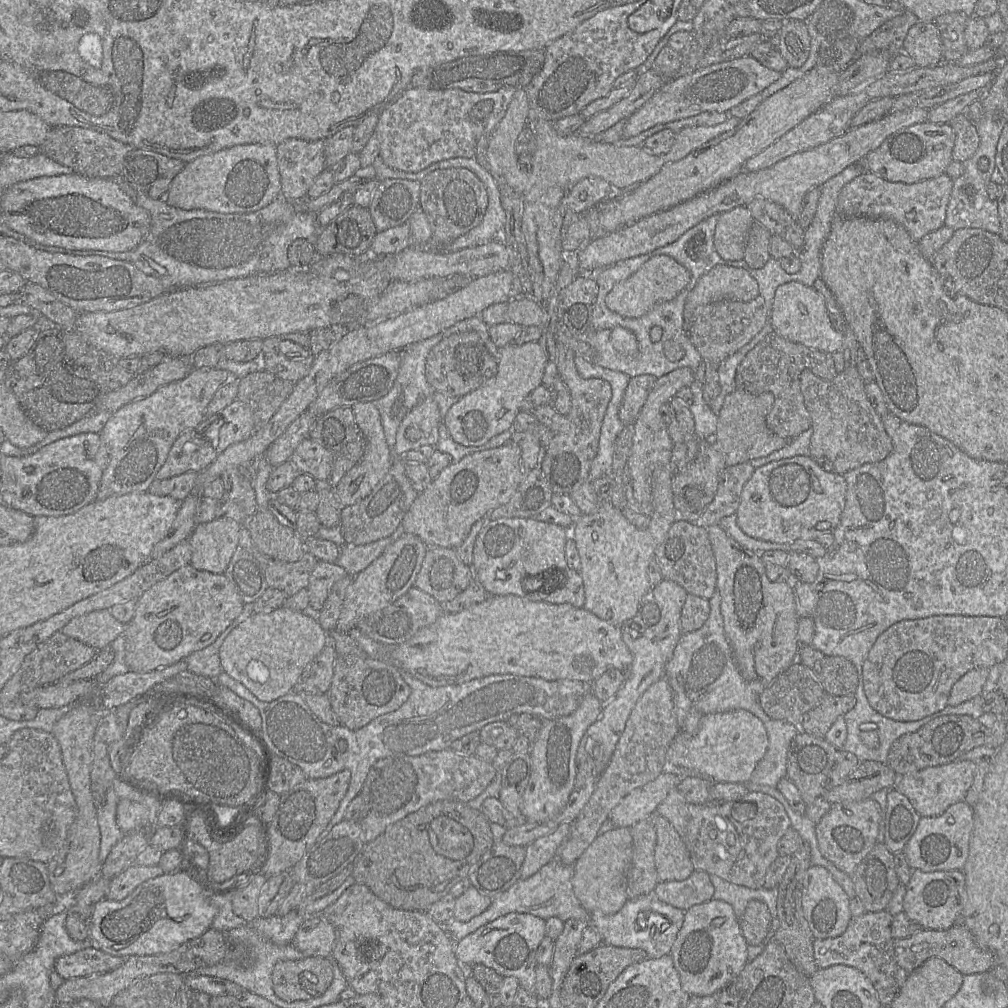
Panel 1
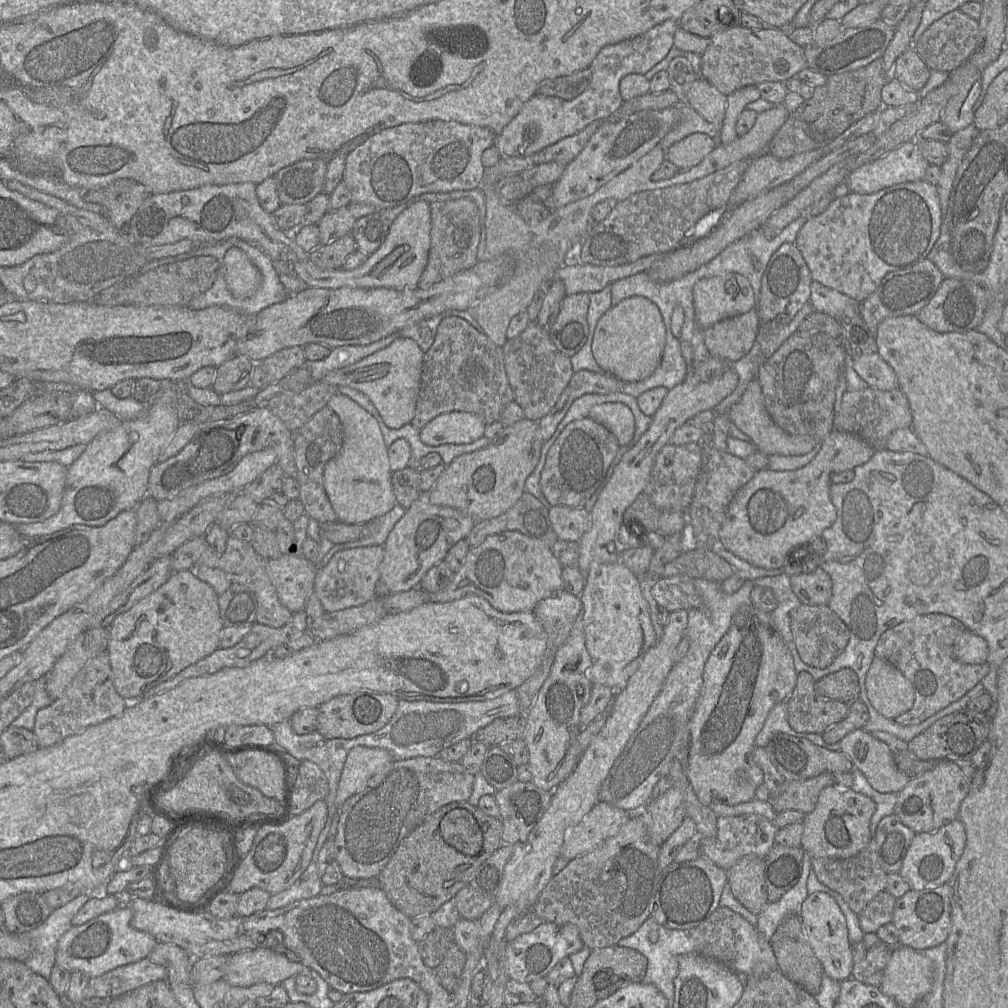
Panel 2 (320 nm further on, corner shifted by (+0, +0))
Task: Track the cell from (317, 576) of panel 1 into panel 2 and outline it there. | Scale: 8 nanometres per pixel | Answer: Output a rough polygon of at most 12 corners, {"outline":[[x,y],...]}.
{"outline":[[303,556],[267,559],[281,604],[304,610],[319,567]]}

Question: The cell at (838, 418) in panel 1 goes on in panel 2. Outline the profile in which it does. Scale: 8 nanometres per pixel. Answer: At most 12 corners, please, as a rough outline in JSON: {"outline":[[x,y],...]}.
{"outline":[[928,258],[888,273],[860,304],[876,337],[916,315],[944,280]]}

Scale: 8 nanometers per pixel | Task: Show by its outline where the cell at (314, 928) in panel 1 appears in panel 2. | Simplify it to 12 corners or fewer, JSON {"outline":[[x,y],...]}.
{"outline":[[269,948],[227,956],[232,986],[280,985],[309,967]]}

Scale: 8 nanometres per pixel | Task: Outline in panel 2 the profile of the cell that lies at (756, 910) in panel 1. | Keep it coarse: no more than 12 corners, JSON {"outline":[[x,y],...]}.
{"outline":[[746,855],[727,870],[732,895],[758,915],[767,903],[764,860]]}

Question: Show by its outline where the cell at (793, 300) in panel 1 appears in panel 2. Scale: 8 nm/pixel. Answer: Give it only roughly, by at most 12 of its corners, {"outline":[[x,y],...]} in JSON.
{"outline":[[878,352],[852,359],[870,387],[899,386],[894,370]]}

